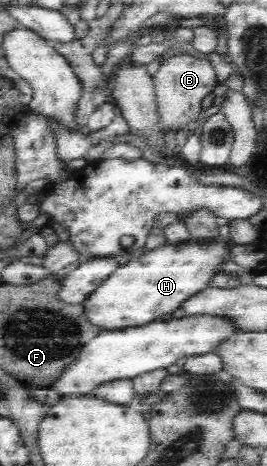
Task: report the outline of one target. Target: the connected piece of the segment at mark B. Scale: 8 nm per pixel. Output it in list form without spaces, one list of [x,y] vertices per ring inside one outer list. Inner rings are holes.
[[[187,53],[174,55],[161,61],[159,69],[152,75],[156,90],[157,114],[164,129],[179,133],[185,131],[189,123],[195,123],[202,111],[203,99],[218,85],[215,69],[209,60],[203,60]]]

